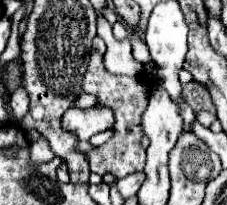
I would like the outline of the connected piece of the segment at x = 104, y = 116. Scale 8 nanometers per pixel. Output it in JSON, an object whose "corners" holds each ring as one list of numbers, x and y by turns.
{"corners":[[106,107,68,109,62,117,62,128,80,141,88,141,94,133,106,131,114,125,114,115]]}

